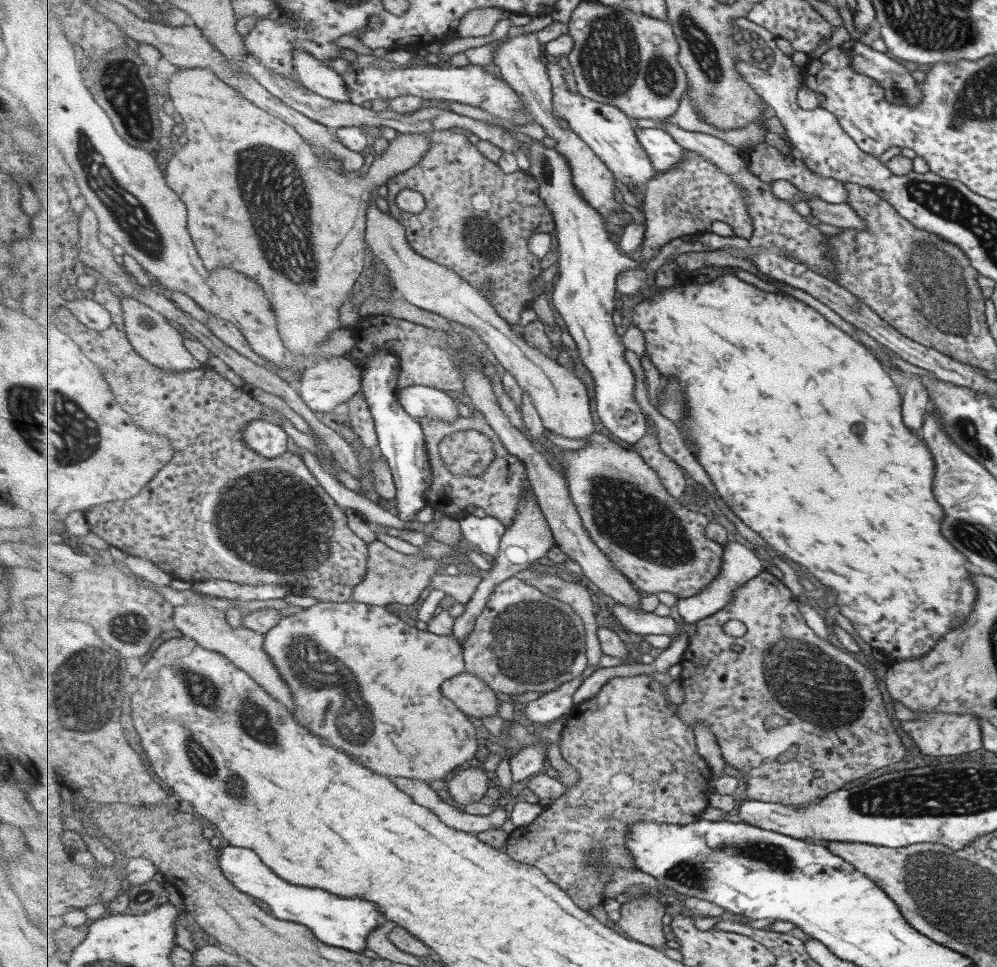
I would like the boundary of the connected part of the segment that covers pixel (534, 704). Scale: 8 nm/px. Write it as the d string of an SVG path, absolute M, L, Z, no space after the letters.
M579 677L566 682L554 691L544 693L538 699L526 704L524 714L532 722L549 723L558 720L568 714L574 706L573 696L581 684L583 684L583 680Z

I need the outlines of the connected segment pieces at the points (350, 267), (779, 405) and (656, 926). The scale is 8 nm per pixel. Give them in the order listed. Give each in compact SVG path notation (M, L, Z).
M173 69L162 85L166 87L175 111L184 121L185 135L189 140L189 144L183 146L183 150L169 162L165 176L168 185L188 207L188 229L204 265L208 270L216 270L220 266L233 268L257 280L270 298L288 351L298 354L301 359L318 358L313 364L328 360L327 357L320 357L318 352L322 344L342 328L341 307L368 262L366 216L370 191L386 185L392 176L421 162L430 151L430 136L428 133L401 134L389 142L385 152L375 156L364 176L339 174L322 163L312 144L296 127L267 108L244 98L210 69Z
M681 270L677 274L677 282L670 287L661 287L658 293L650 300L643 301L637 305L630 307L630 313L632 318L633 326L636 326L642 331L645 340L645 352L652 361L652 364L659 370L661 376L663 374L670 374L674 376L677 381L681 382L681 388L685 393L685 399L687 399L687 420L685 420L685 431L690 435L690 442L693 443L693 447L699 447L699 458L698 462L701 467L706 471L706 474L711 478L716 490L725 502L729 506L730 510L747 526L752 529L770 546L787 556L794 562L797 562L803 567L803 569L809 574L815 576L822 586L829 590L833 590L835 595L835 604L837 604L838 612L841 613L849 622L851 626L857 632L857 636L869 644L872 649L877 649L883 652L889 653L888 663L901 662L901 660L915 660L915 658L921 658L928 653L935 640L945 634L947 630L951 630L953 626L959 626L963 620L965 620L965 614L969 614L971 610L971 604L975 600L975 590L973 586L969 584L967 578L967 572L965 572L965 556L957 554L957 550L953 550L949 546L949 542L939 534L939 520L941 520L941 508L937 508L937 502L933 500L931 496L931 476L933 476L933 457L929 453L929 449L925 447L925 442L920 440L915 434L911 434L909 429L903 425L901 414L901 402L899 394L897 394L896 386L889 378L885 368L880 364L880 361L871 352L867 351L863 345L853 340L851 335L847 335L839 328L835 327L831 322L827 321L821 314L817 313L817 310L805 305L805 302L797 300L792 295L784 295L783 293L766 292L757 288L753 284L748 284L737 278L733 273L725 273L719 275L716 279L708 283L692 283L692 278L689 272Z
M653 896L634 898L620 905L620 917L615 926L629 935L632 940L653 946L657 949L667 948L667 932L663 926L665 906Z

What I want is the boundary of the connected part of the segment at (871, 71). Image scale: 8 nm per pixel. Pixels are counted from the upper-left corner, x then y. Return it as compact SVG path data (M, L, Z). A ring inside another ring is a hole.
M850 39L837 46L850 58L854 71L869 75L878 82L884 92L885 100L893 105L914 106L921 100L921 91L910 72L897 60L885 53L875 52L859 40Z

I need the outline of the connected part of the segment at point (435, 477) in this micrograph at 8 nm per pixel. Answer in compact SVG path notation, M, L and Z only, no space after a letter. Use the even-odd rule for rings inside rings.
M474 410L471 418L461 417L459 420L455 420L455 422L441 422L441 420L431 420L431 418L419 418L418 422L423 426L431 465L433 465L430 487L426 492L427 500L433 509L440 510L445 515L449 515L452 519L460 522L465 516L469 517L472 508L482 508L488 516L499 519L509 529L511 523L517 517L520 502L522 502L526 490L532 488L532 483L524 463L505 448L501 437L489 426L485 414ZM463 430L477 430L481 434L490 436L494 442L493 452L495 452L495 461L480 476L456 476L456 474L447 469L447 465L445 465L441 457L441 441L446 436L455 434L455 432L463 432Z

